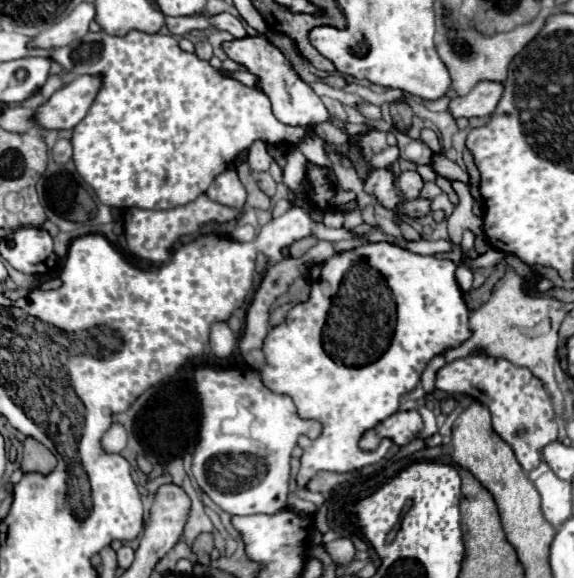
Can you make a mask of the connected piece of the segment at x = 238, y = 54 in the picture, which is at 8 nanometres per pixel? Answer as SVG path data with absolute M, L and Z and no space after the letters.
M245 35L241 39L231 39L221 45L221 49L227 53L229 59L243 65L249 73L257 77L255 89L265 93L271 99L273 115L287 125L303 125L303 127L315 127L321 121L329 121L329 113L323 107L319 95L297 75L293 65L287 61L287 57L277 49L273 43L269 43L261 35Z

